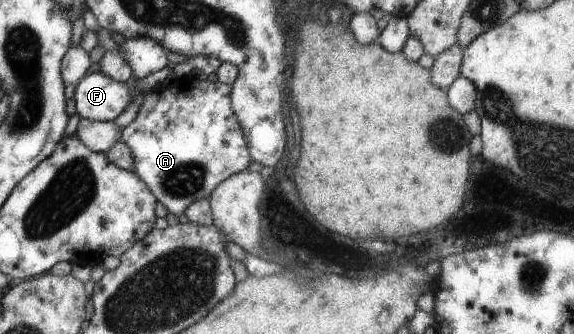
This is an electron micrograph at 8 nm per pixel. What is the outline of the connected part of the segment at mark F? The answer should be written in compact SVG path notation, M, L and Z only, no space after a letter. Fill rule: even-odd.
M93 68L77 81L72 99L80 118L113 122L113 117L125 109L130 93L125 83L119 83Z

